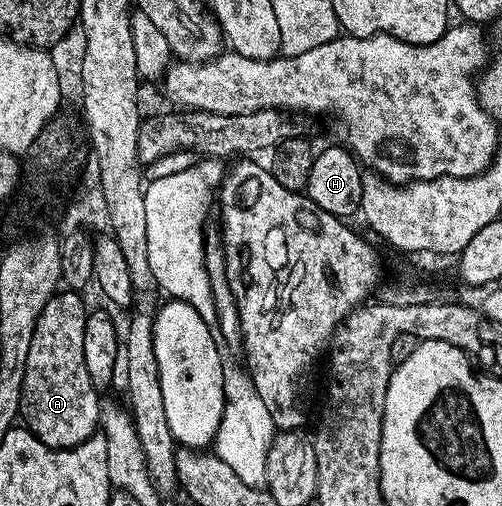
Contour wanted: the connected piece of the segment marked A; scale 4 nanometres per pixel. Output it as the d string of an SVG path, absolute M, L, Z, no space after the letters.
M65 288L45 305L35 324L35 336L31 336L31 352L27 352L23 372L20 417L40 442L56 450L86 442L98 433L101 420L99 387L87 372L87 360L83 360L87 306L81 303L81 297L80 293Z

